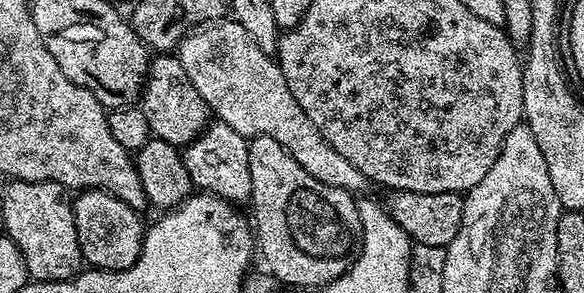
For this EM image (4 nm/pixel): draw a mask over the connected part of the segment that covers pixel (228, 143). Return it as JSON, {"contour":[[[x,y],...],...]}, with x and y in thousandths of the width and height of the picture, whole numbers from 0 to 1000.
{"contour":[[[365,413],[337,474],[313,502],[320,590],[339,655],[372,666],[401,700],[426,693],[430,672],[430,563],[423,553],[426,474],[402,454],[396,427]]]}

